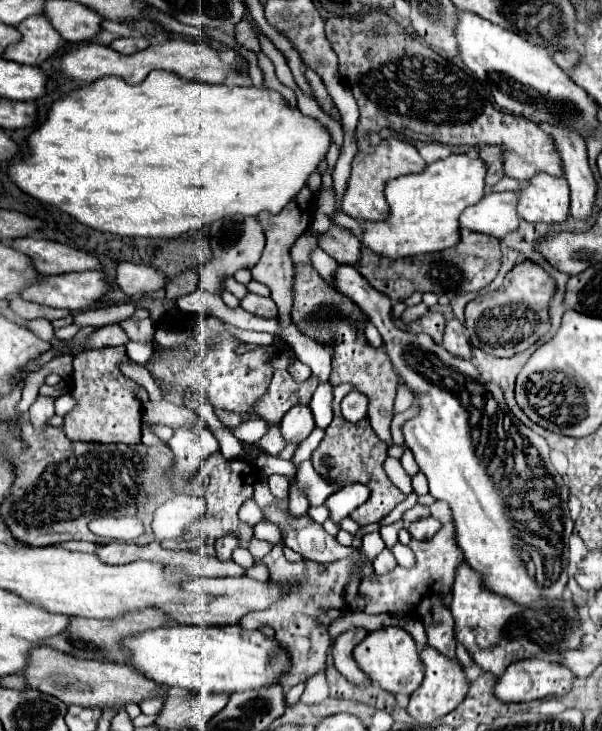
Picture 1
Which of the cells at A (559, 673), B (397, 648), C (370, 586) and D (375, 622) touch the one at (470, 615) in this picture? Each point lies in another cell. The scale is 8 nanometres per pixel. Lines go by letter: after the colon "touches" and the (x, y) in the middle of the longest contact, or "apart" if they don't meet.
A: touches (515, 661)
B: apart
C: touches (453, 624)
D: apart

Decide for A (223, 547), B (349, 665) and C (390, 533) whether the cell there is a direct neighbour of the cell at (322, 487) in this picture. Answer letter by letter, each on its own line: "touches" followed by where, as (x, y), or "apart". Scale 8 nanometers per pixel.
A: apart
B: apart
C: apart

